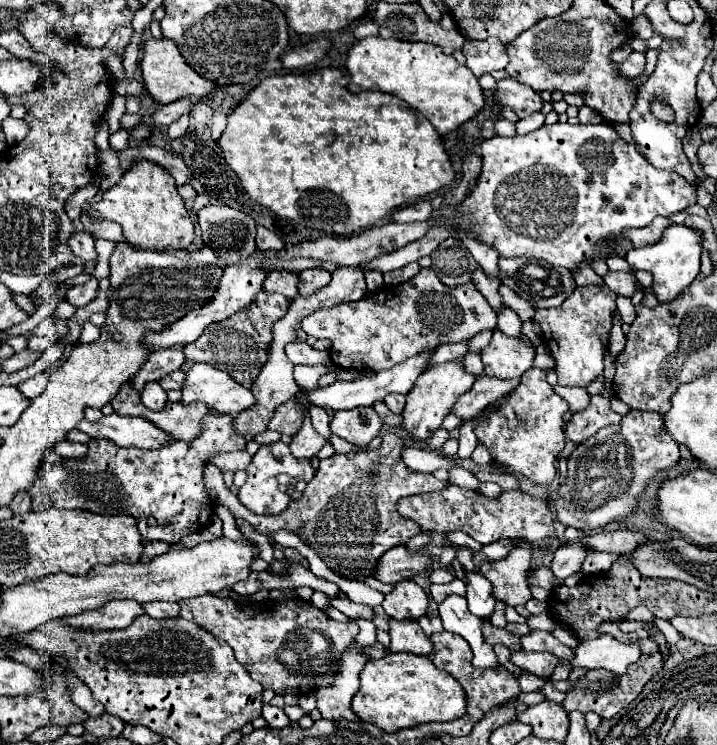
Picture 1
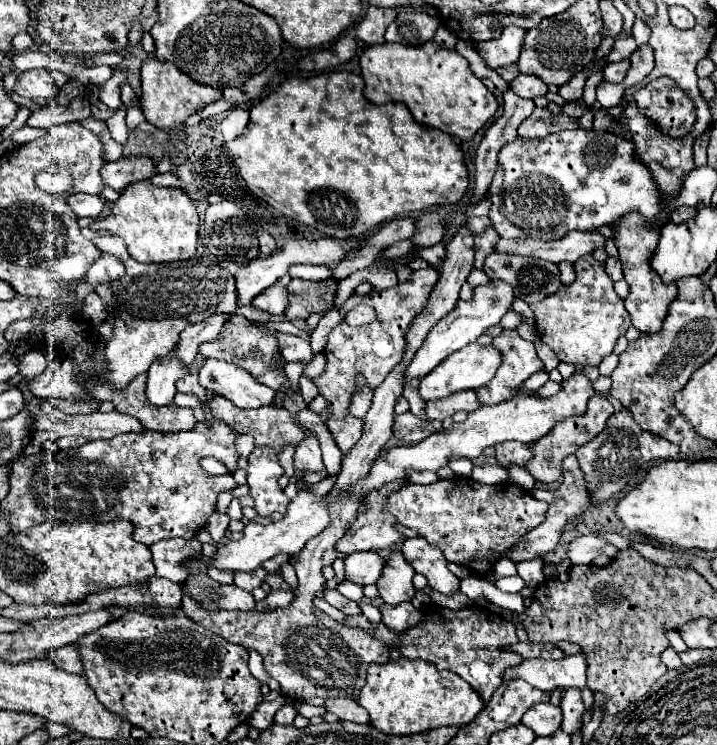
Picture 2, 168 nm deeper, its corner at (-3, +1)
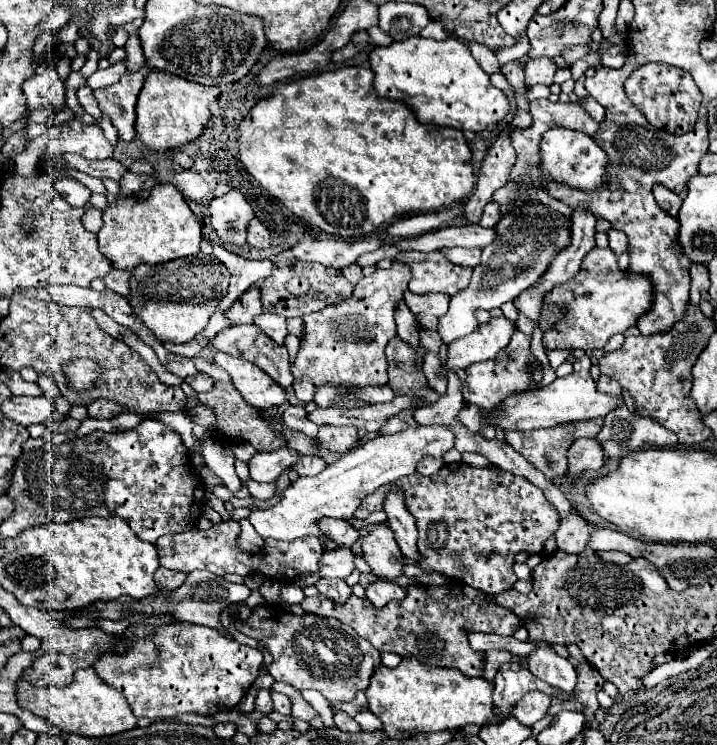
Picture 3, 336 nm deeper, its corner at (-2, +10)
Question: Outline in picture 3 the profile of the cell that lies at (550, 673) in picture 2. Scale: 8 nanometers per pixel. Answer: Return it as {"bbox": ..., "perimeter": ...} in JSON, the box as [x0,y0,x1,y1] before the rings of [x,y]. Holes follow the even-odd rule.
{"bbox":[483,650,525,680],"perimeter":[[[489,650],[489,652],[485,652],[485,664],[483,664],[483,678],[485,680],[493,680],[495,678],[495,674],[497,674],[497,670],[499,670],[499,666],[501,664],[505,664],[505,662],[521,662],[521,664],[525,664],[525,658],[521,658],[521,656],[513,656],[513,654],[505,654],[503,650]]]}

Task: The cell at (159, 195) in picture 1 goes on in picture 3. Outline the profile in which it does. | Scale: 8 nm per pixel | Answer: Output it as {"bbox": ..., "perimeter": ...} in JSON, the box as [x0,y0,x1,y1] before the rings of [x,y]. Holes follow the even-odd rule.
{"bbox":[97,184,203,270],"perimeter":[[[173,184],[151,188],[149,198],[143,202],[137,202],[135,198],[117,198],[115,206],[109,206],[103,212],[103,226],[97,236],[101,254],[111,260],[113,268],[121,270],[135,270],[139,264],[155,266],[199,254],[199,244],[203,240],[201,224]]]}

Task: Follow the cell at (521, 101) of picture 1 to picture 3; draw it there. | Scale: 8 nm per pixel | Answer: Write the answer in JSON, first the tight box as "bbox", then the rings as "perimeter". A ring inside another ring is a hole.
{"bbox":[523,58,559,86],"perimeter":[[[537,58],[537,60],[527,60],[527,64],[523,68],[525,68],[527,86],[533,86],[533,84],[551,86],[553,74],[557,72],[559,66],[551,58]]]}

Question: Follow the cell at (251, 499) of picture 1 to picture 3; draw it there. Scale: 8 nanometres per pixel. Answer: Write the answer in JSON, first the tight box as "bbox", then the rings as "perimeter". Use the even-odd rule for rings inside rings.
{"bbox":[249,448,299,482],"perimeter":[[[279,448],[273,452],[257,452],[249,460],[251,478],[257,482],[275,482],[283,470],[291,468],[297,462],[299,454],[289,448]]]}

